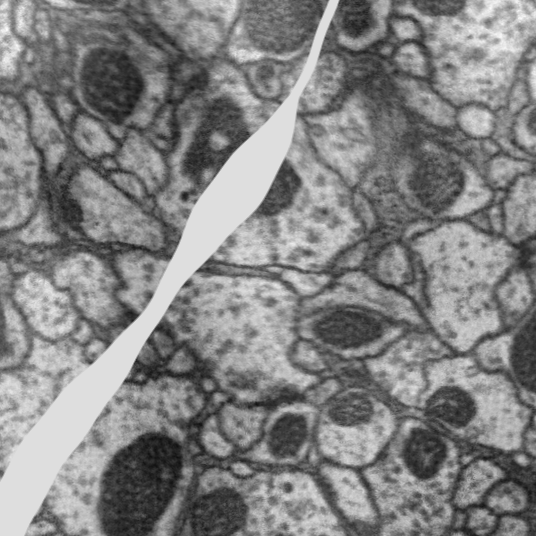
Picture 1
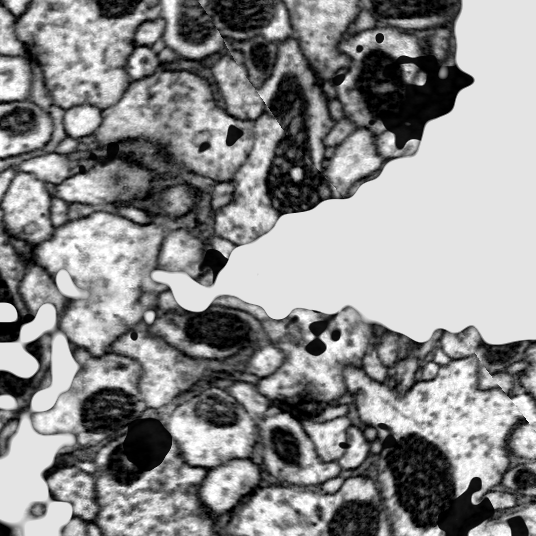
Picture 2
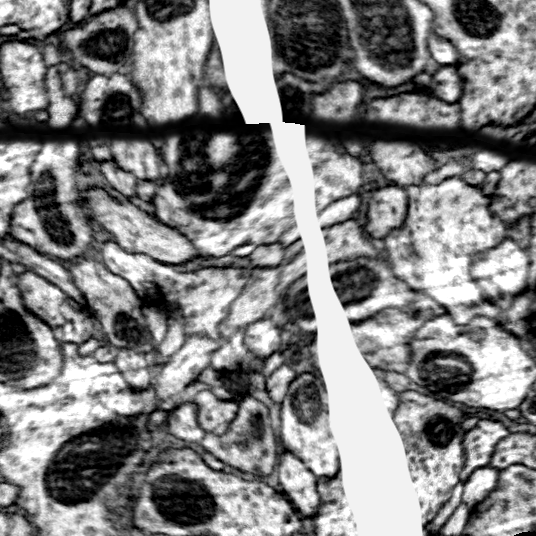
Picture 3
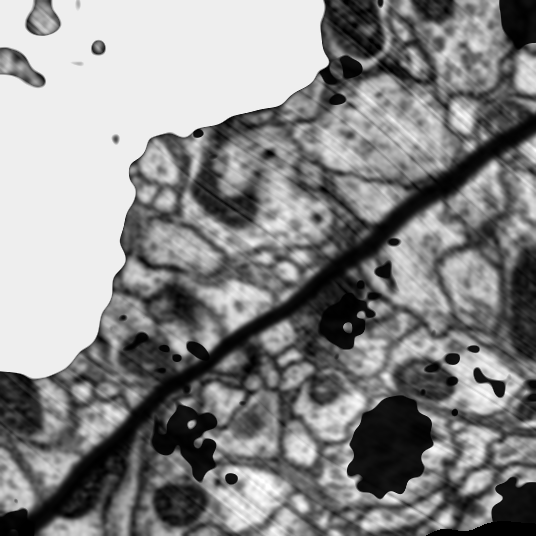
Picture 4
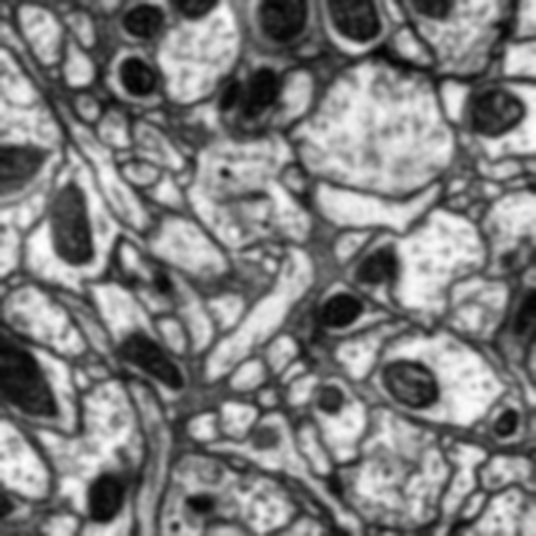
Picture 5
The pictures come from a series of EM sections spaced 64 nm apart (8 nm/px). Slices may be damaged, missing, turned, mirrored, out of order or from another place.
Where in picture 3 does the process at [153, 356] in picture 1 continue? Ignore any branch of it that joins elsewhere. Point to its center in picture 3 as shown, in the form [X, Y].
[133, 365]

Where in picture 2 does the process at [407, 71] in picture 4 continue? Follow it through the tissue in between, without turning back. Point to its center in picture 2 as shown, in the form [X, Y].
[143, 62]

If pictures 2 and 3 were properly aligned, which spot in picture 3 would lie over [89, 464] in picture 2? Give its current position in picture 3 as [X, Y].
[467, 422]

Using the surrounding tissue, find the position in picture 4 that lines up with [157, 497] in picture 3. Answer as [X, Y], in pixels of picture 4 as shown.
[157, 506]

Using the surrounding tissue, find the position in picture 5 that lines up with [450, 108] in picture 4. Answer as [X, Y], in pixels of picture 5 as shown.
[444, 97]

